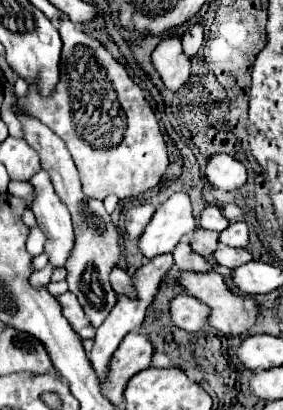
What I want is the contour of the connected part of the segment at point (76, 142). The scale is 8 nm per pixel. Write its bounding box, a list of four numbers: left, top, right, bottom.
[19,16,169,200]

